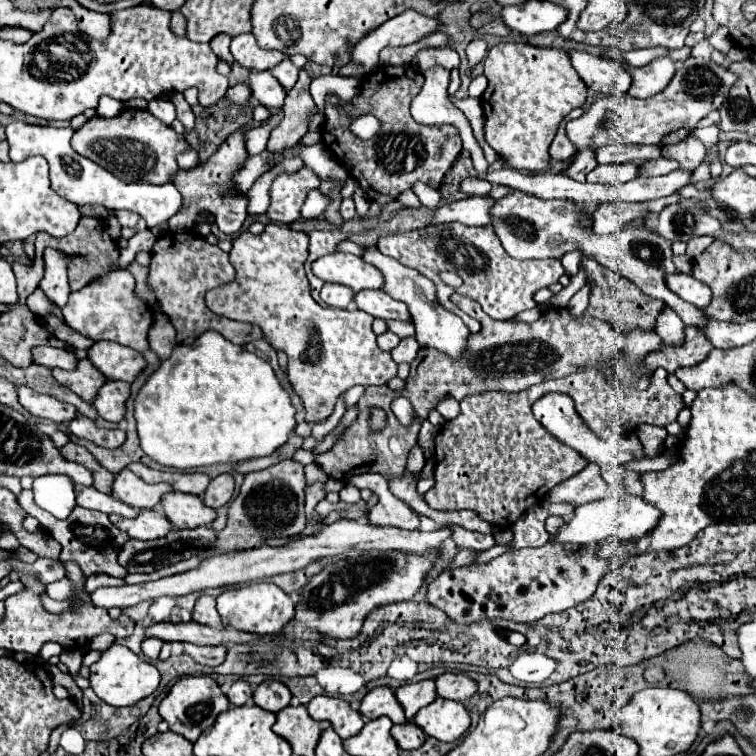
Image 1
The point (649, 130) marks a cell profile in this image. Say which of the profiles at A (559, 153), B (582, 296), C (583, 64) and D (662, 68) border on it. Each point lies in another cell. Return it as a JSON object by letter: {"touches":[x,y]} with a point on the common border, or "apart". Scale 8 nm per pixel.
{"A":{"touches":[569,138]},"B":"apart","C":{"touches":[613,94]},"D":{"touches":[656,93]}}

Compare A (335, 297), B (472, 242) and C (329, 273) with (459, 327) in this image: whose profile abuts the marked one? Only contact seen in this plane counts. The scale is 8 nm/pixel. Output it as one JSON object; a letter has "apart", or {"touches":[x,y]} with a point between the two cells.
{"A":"apart","B":{"touches":[430,280]},"C":{"touches":[376,268]}}

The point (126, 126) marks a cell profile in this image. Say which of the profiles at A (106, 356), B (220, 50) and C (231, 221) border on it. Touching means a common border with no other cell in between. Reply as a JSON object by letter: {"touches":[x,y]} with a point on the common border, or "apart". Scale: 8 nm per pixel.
{"A":"apart","B":"apart","C":{"touches":[174,174]}}

